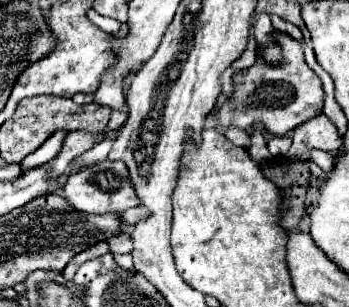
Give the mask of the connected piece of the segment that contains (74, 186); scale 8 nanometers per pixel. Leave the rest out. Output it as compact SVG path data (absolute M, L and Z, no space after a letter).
M99 161L91 169L83 169L79 173L69 175L65 183L65 193L67 193L67 201L75 209L85 211L85 213L95 213L95 215L123 213L129 207L141 205L141 199L137 197L135 187L129 177L129 169L123 161Z

